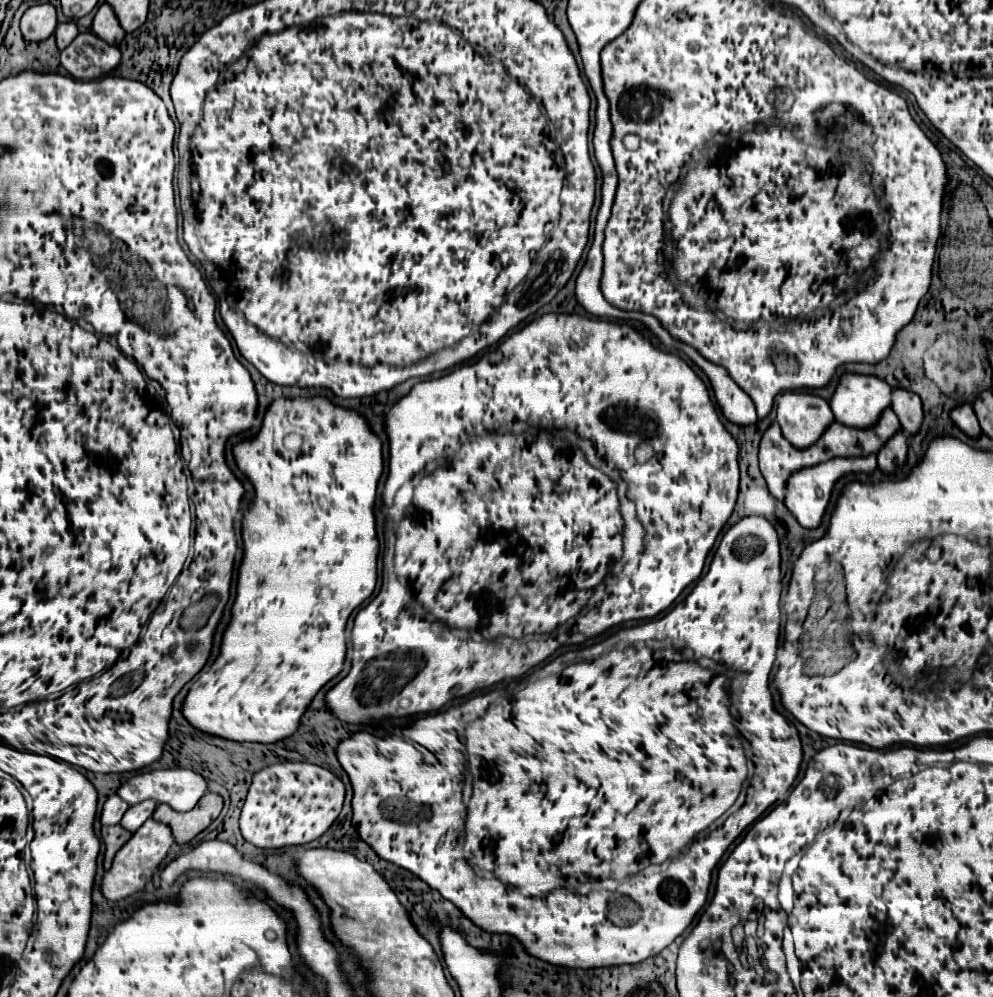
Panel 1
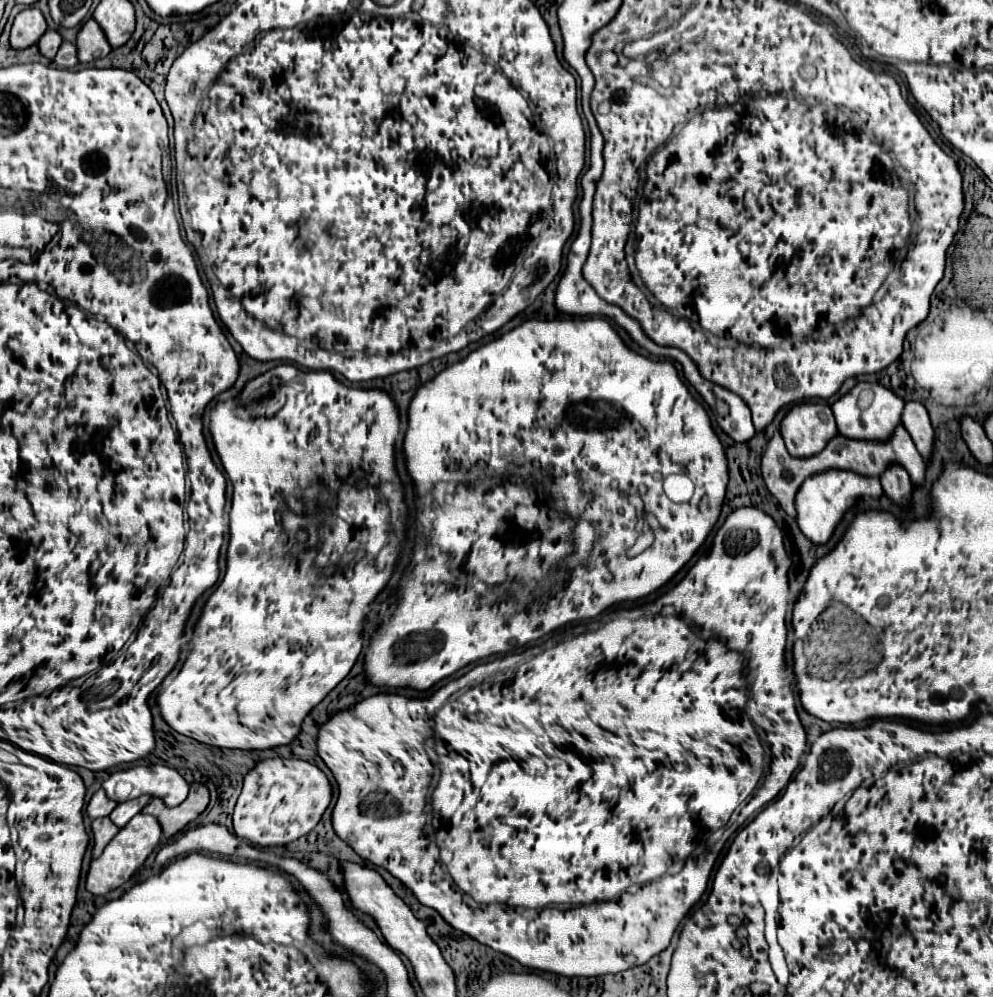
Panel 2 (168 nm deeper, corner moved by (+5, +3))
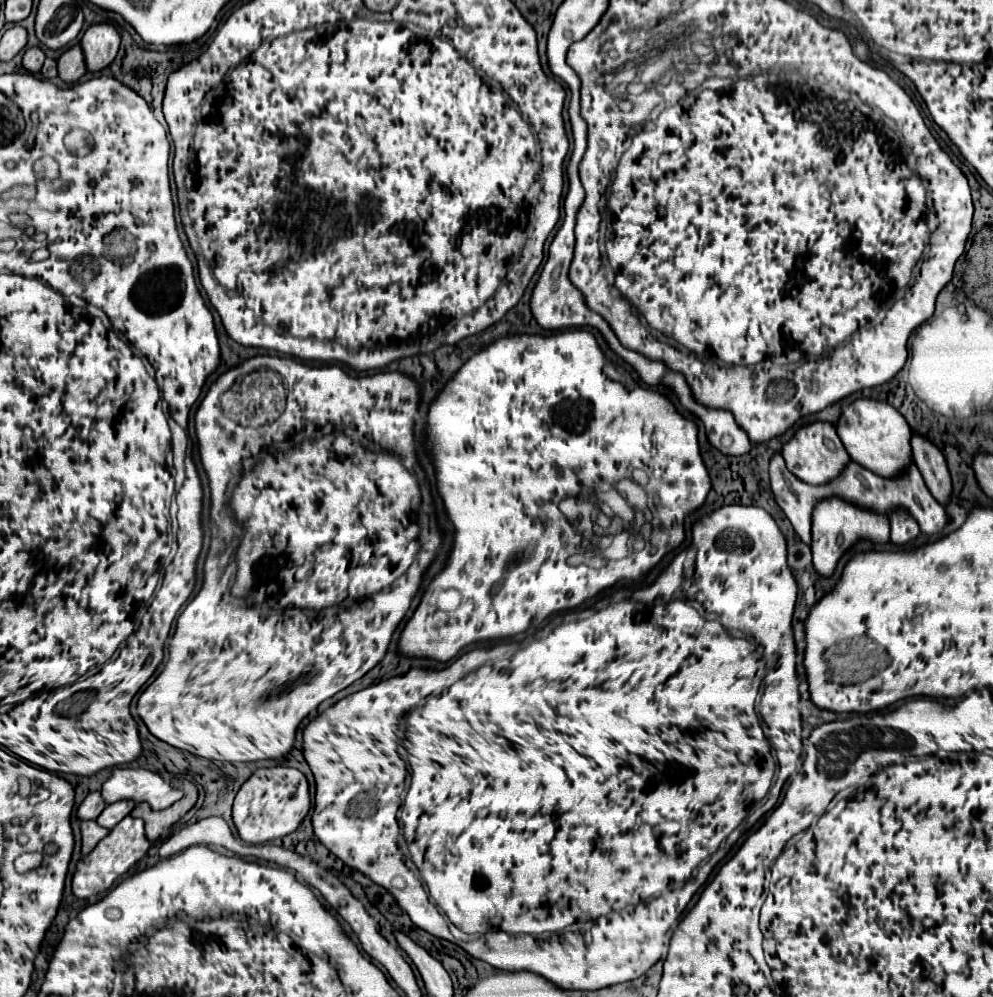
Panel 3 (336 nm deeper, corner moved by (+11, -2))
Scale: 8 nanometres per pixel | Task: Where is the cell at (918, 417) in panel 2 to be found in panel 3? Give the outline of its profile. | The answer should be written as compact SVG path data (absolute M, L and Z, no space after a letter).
M913 432L911 436L911 448L913 448L913 460L929 492L935 496L939 504L947 504L951 496L951 476L945 464L945 456L935 444L931 444L931 440L923 438L917 432Z

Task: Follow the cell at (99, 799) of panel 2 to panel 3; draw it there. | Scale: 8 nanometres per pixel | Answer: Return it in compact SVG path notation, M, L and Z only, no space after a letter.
M91 792L87 794L87 798L79 804L77 808L77 818L79 820L97 820L97 816L103 812L105 802L101 800L99 792Z

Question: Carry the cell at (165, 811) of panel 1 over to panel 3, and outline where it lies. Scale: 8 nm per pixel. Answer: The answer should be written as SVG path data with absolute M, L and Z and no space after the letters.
M175 778L175 780L171 780L171 784L173 784L175 788L179 788L179 790L185 792L185 796L183 796L177 804L173 804L173 806L169 806L169 808L165 808L165 810L155 812L149 804L141 802L141 804L137 804L137 806L133 808L133 812L131 812L131 816L141 818L141 820L145 822L145 834L147 834L147 838L149 838L151 842L159 840L159 838L161 838L175 822L179 822L179 820L195 806L195 802L197 802L197 786L195 786L193 782L189 782L189 780L185 780L185 778Z

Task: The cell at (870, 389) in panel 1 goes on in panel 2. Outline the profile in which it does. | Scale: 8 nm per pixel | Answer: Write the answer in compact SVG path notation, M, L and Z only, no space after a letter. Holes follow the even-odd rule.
M859 383L847 395L843 395L839 401L835 401L831 409L835 413L839 433L845 435L847 439L887 439L887 435L891 435L891 431L895 431L895 425L901 425L903 407L905 407L905 401L901 397L897 397L891 389L887 389L879 383ZM863 389L873 389L873 393L875 393L875 399L867 409L859 409L859 405L857 405L857 397Z

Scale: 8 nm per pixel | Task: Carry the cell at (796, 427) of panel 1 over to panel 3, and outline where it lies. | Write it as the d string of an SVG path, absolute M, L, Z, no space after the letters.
M811 422L797 428L797 432L793 434L793 442L785 442L781 454L787 462L787 470L807 484L825 484L833 480L851 460L831 422Z

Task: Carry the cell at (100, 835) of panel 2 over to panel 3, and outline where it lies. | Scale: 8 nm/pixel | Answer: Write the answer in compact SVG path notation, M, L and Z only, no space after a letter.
M89 820L89 822L81 822L81 834L83 834L83 848L81 848L81 852L83 852L83 856L87 856L99 844L99 840L103 840L109 834L109 830L99 826L97 822Z

